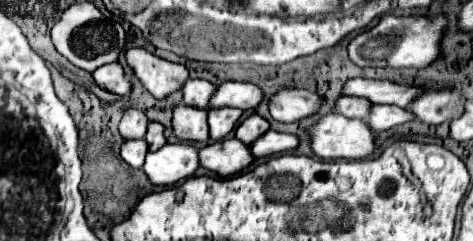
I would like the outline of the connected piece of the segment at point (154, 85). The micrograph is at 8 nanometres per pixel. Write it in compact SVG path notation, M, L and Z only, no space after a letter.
M128 49L126 61L156 99L164 99L170 93L180 91L188 81L188 69L184 65L160 59L146 49Z

